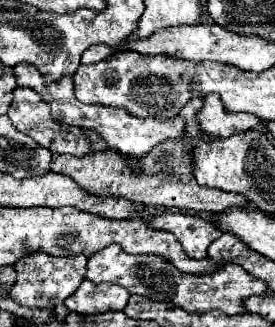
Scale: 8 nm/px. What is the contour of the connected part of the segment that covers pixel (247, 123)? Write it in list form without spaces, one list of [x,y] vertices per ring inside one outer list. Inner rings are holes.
[[[211,93],[203,99],[203,109],[199,111],[199,125],[205,133],[213,137],[229,137],[231,133],[255,129],[259,125],[259,117],[251,113],[231,113],[223,107],[221,97]]]

